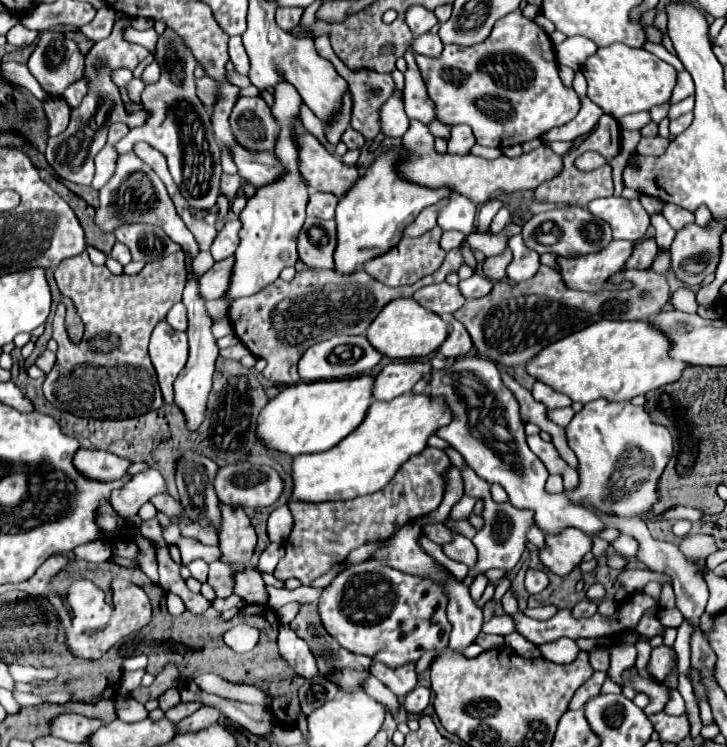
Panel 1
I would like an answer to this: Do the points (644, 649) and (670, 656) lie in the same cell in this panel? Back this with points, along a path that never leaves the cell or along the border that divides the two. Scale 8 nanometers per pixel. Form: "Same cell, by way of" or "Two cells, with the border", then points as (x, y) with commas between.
Two cells, with the border (651, 679), (651, 675), (649, 674), (649, 672), (647, 672), (647, 664), (649, 664), (649, 658), (651, 658), (651, 650), (653, 650), (653, 647)

